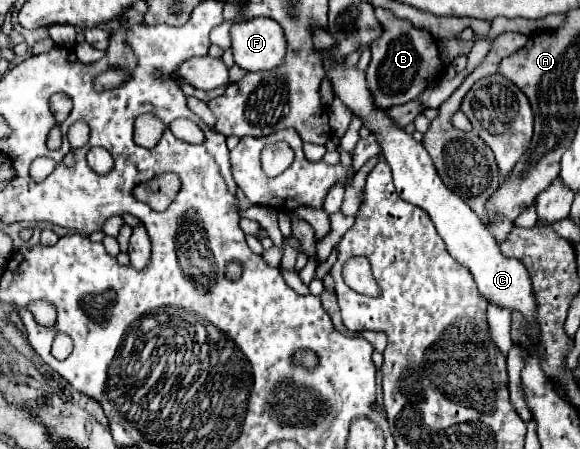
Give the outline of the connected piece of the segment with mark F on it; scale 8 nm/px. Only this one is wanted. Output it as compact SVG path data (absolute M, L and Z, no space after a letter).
M272 18L240 20L230 30L234 62L248 70L272 70L286 54L286 38L278 22Z

